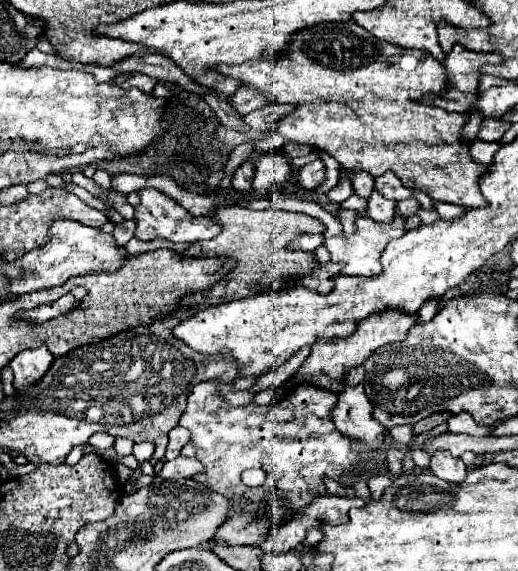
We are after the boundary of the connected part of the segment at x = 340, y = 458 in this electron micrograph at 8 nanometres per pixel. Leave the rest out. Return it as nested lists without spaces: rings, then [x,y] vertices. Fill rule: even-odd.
[[[208,380],[200,382],[192,388],[188,394],[188,406],[180,418],[180,426],[188,428],[192,432],[192,442],[196,446],[196,458],[204,464],[204,472],[196,474],[194,480],[208,486],[214,492],[220,492],[232,500],[244,500],[240,502],[242,512],[232,512],[230,520],[218,528],[218,536],[214,542],[220,544],[242,544],[242,546],[258,546],[268,532],[272,532],[276,526],[284,522],[288,514],[294,514],[298,510],[304,510],[312,498],[324,494],[324,478],[342,480],[348,470],[354,470],[354,460],[358,460],[358,454],[354,452],[356,440],[350,440],[348,436],[340,434],[334,426],[334,422],[328,416],[328,410],[332,408],[336,394],[326,392],[322,388],[314,388],[314,384],[298,384],[284,400],[278,404],[258,406],[254,402],[246,406],[232,406],[222,394],[222,380]],[[246,468],[262,468],[268,474],[268,480],[260,488],[250,488],[240,480],[240,474]]]

